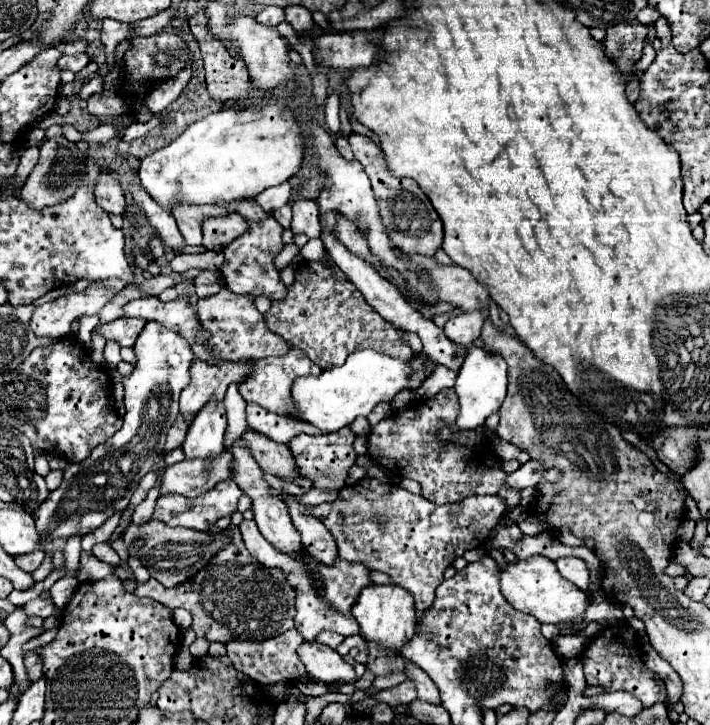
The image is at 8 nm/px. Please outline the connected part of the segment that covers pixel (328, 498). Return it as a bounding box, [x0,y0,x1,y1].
[299,488,338,506]

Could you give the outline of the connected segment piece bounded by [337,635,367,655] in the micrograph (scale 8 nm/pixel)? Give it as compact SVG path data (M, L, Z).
M349 635L349 637L345 637L345 641L341 643L341 647L337 647L337 651L341 653L341 655L347 655L353 647L357 647L359 649L359 653L365 649L365 639L361 639L359 635Z

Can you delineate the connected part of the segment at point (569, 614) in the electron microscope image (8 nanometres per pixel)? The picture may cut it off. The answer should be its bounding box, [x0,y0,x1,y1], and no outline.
[501,555,589,627]

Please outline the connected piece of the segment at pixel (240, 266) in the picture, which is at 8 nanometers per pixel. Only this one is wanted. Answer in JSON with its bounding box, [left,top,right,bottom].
[221,199,287,299]

